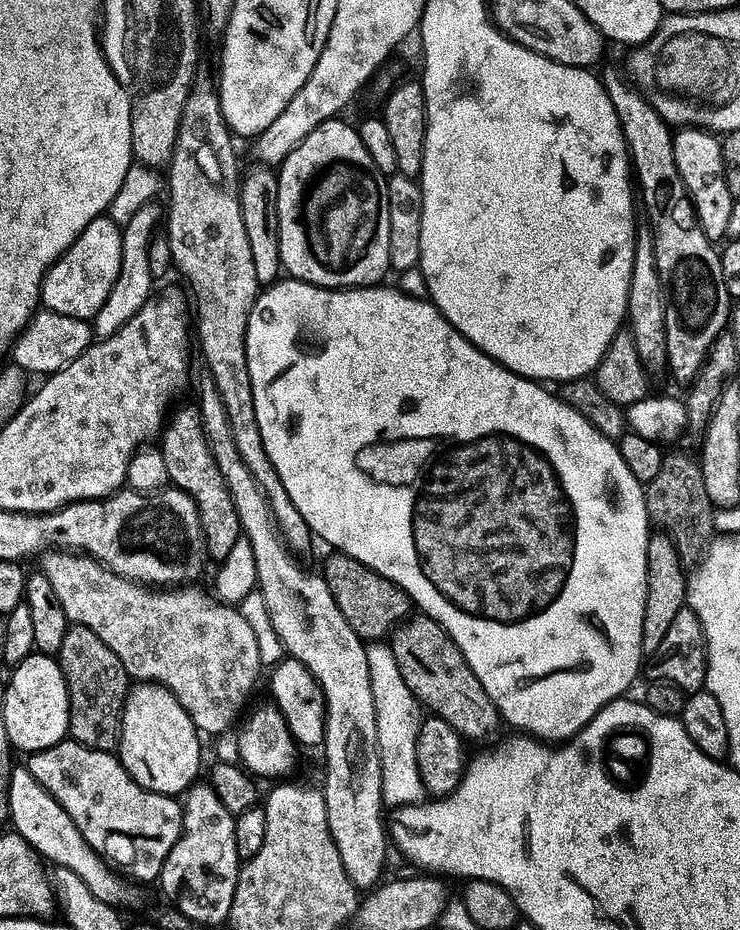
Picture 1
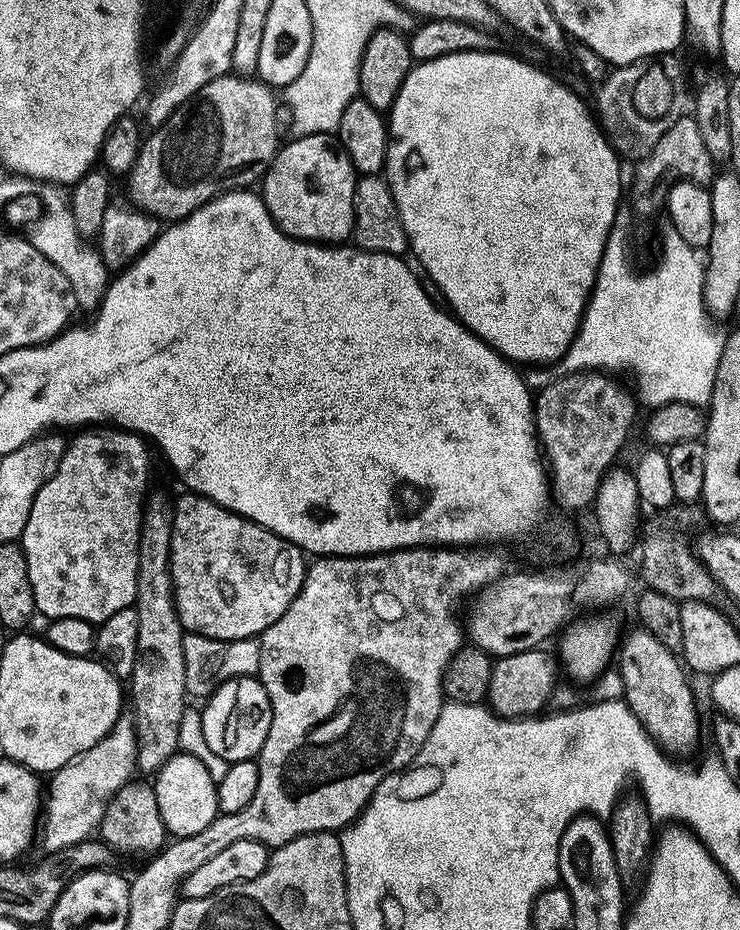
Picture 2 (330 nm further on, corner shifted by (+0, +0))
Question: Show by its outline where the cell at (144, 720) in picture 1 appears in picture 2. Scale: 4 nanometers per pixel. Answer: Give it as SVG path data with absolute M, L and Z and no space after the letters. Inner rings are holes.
M196 754L174 755L159 772L155 773L154 787L158 809L161 810L167 831L173 837L183 838L202 834L202 830L206 830L215 822L216 817L221 815L216 785L201 757Z

